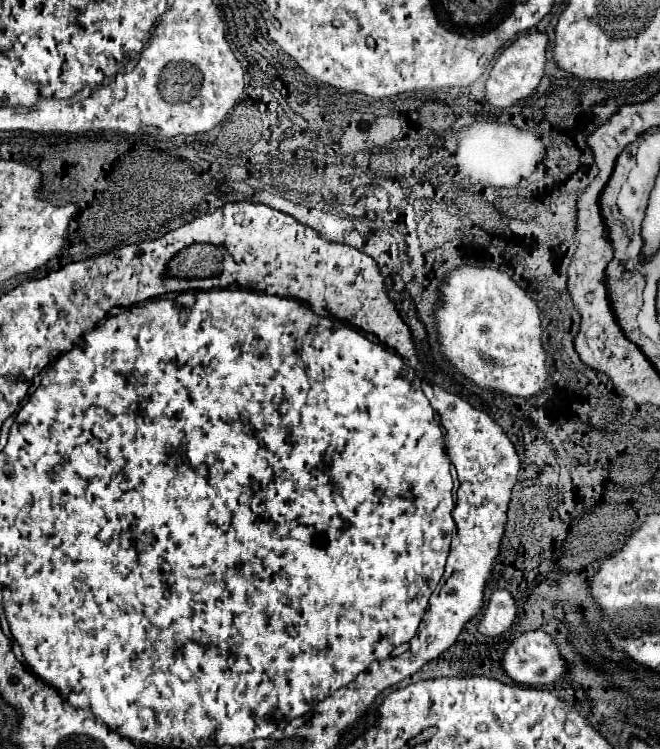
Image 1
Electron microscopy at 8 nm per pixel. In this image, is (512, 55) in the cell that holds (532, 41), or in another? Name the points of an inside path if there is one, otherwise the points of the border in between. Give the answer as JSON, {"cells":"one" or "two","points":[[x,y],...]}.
{"cells":"one","points":[[525,54]]}

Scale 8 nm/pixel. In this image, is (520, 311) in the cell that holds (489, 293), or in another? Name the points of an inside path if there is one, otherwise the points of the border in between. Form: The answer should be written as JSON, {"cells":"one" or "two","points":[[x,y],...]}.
{"cells":"one","points":[[502,306]]}

